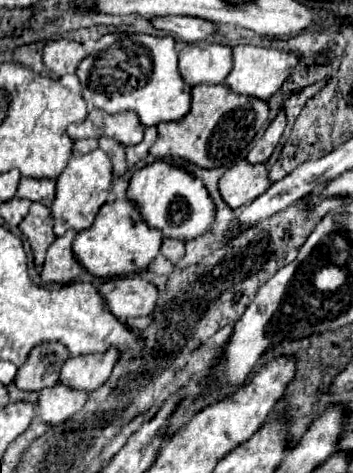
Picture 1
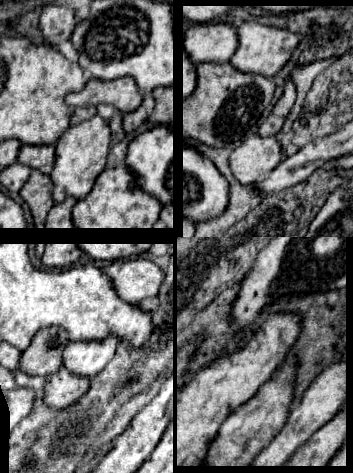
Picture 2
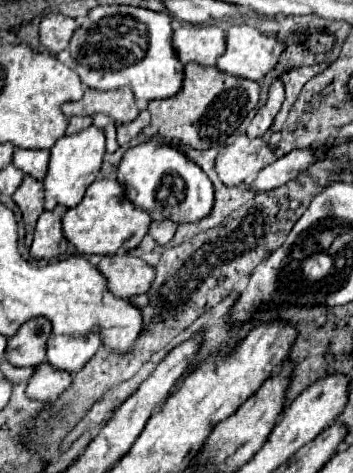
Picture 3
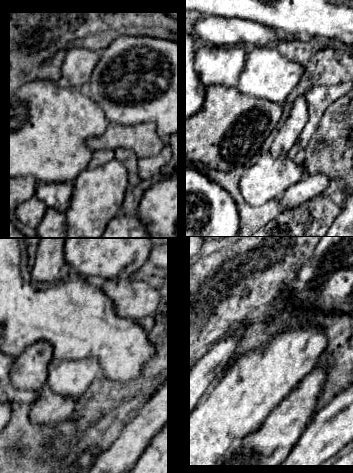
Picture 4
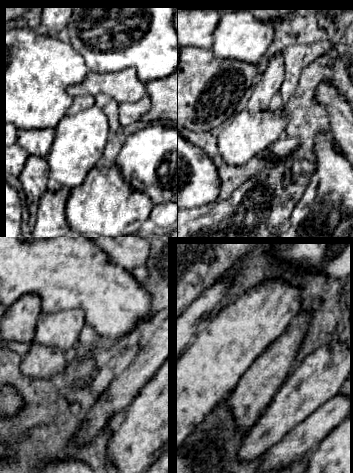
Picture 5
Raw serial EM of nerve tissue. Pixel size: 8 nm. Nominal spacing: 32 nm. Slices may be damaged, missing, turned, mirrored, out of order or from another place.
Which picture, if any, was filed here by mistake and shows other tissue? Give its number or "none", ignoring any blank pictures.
none

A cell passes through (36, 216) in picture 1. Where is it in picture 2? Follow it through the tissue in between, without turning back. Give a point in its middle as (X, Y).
(38, 192)

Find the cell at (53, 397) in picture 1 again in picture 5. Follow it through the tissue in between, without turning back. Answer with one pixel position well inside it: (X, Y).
(41, 363)

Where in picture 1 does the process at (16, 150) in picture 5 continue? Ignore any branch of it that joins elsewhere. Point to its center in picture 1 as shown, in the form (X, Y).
(15, 211)

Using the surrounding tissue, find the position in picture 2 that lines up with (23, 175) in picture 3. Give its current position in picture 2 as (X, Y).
(30, 170)

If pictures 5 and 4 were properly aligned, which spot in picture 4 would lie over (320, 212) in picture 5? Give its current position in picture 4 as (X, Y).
(346, 244)

